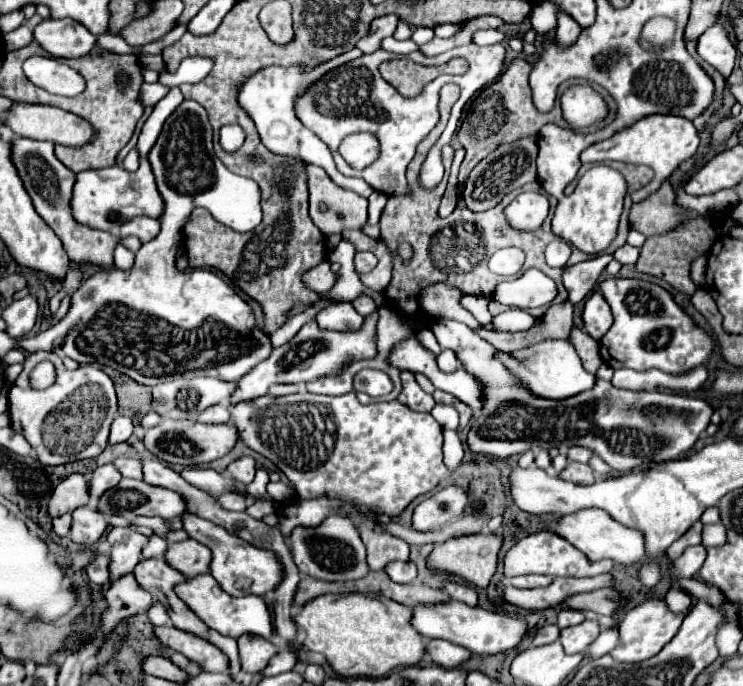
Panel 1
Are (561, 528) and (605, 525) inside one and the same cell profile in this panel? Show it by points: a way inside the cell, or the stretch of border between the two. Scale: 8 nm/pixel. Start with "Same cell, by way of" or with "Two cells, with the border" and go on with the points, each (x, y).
Same cell, by way of (583, 529)

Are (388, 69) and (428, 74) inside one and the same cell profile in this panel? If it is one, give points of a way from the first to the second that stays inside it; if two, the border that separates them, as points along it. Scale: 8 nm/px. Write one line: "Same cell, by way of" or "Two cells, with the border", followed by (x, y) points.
Same cell, by way of (408, 79)

